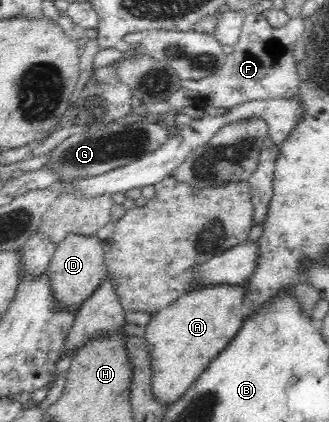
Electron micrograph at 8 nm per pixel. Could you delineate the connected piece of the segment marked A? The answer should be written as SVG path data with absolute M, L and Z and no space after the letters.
M198 284L151 316L145 338L157 400L171 405L182 398L210 361L233 340L247 316L246 294L247 288L240 284Z

